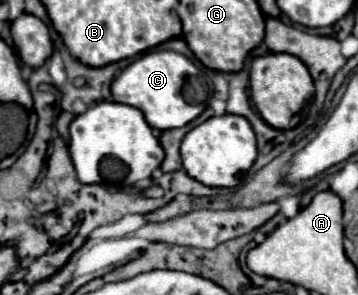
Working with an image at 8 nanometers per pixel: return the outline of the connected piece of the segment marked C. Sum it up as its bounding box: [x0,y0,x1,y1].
[111,50,205,130]

